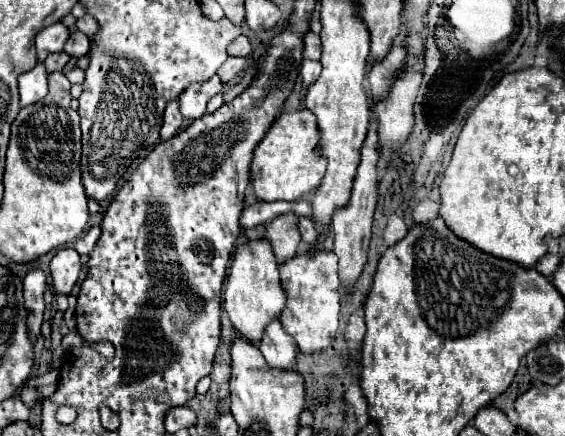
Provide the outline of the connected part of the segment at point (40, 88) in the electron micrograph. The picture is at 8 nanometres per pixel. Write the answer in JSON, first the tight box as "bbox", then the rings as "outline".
{"bbox":[18,64,48,106],"outline":[[[36,64],[32,70],[20,74],[18,78],[18,88],[20,88],[20,106],[30,106],[32,102],[38,102],[48,94],[48,72],[44,64]]]}

